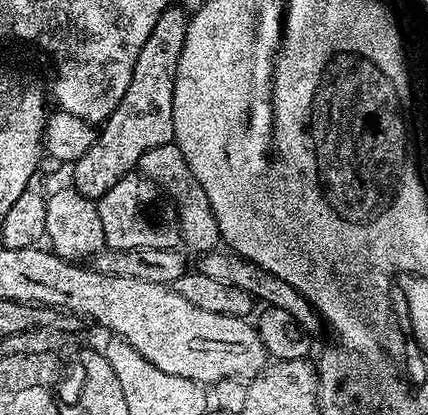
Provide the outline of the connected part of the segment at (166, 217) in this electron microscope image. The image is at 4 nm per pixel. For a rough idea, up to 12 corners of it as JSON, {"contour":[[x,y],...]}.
{"contour":[[133,173],[98,200],[114,249],[181,242],[176,205]]}

